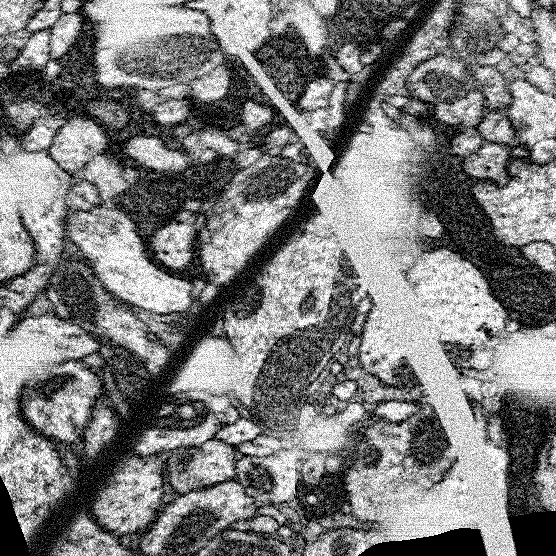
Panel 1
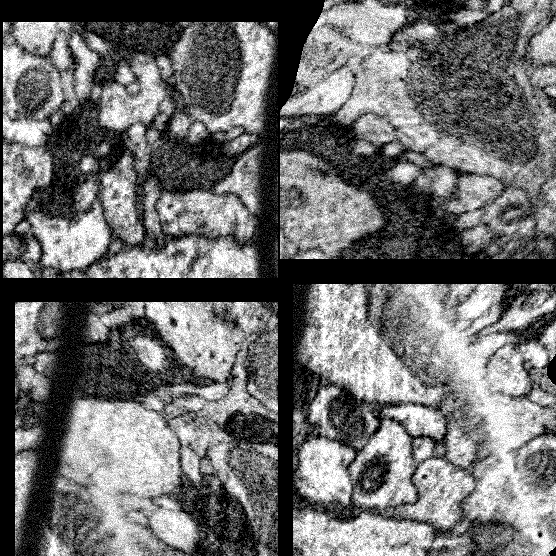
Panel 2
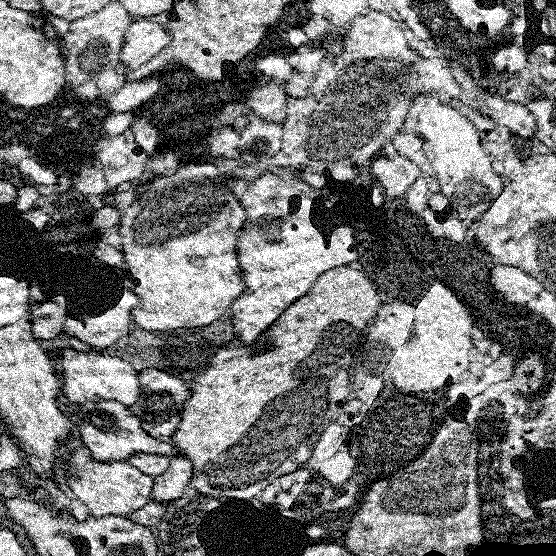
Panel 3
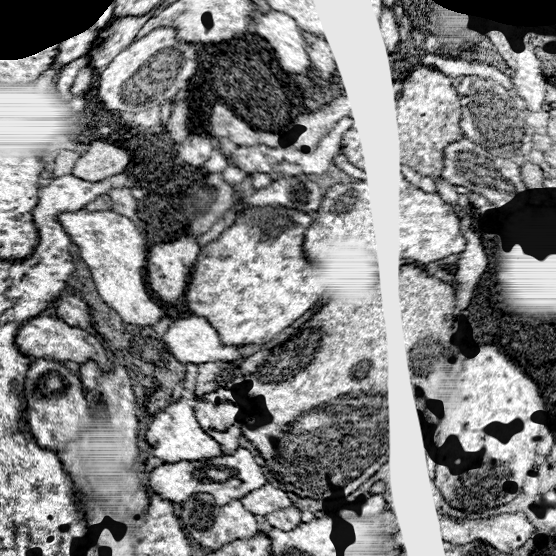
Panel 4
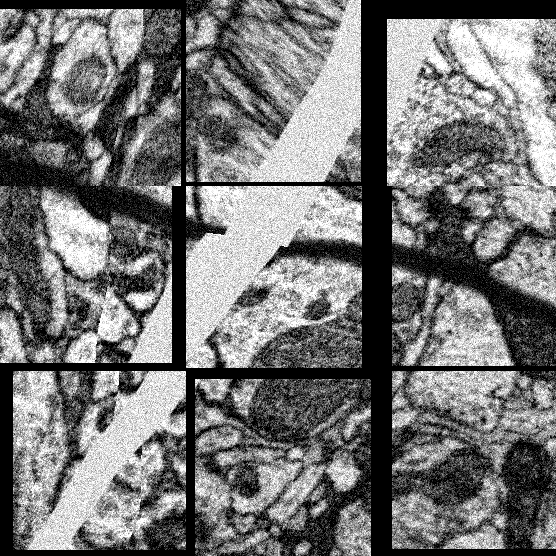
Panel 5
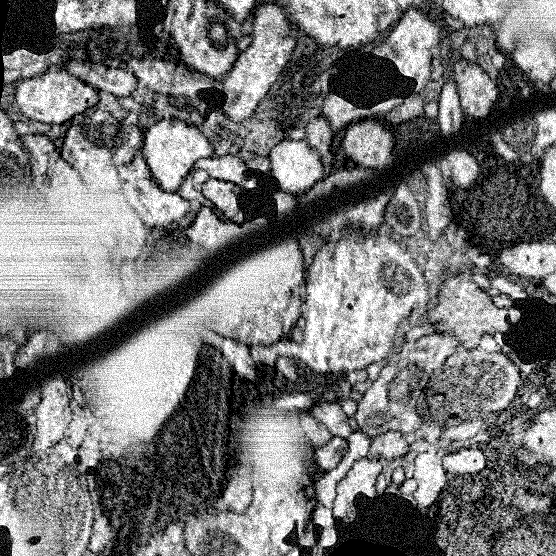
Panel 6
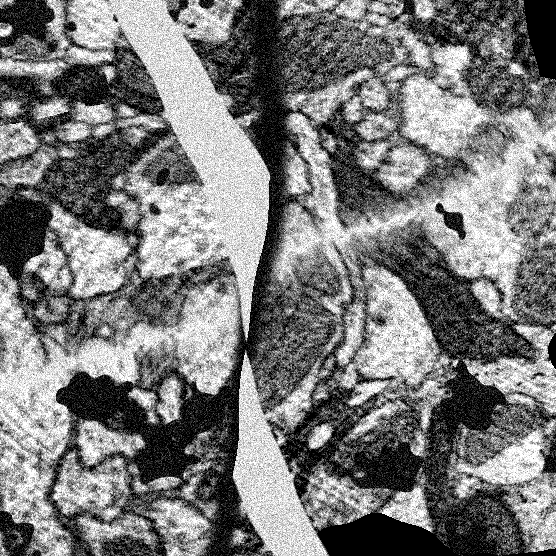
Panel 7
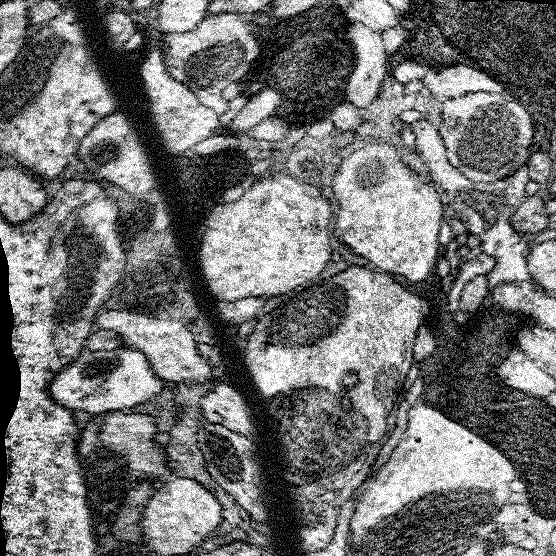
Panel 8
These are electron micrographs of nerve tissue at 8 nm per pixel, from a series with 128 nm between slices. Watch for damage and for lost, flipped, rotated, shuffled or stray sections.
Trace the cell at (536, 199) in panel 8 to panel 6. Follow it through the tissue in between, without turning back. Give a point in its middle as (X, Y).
(389, 446)

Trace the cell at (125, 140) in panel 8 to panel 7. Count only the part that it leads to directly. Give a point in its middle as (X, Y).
(98, 259)

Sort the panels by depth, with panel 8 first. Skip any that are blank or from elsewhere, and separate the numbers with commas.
8, 6, 4, 1, 5, 7, 2, 3

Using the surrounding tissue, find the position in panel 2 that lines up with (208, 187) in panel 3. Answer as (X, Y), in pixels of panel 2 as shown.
(210, 43)

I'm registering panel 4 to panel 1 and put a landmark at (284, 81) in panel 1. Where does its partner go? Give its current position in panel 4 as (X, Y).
(255, 100)

